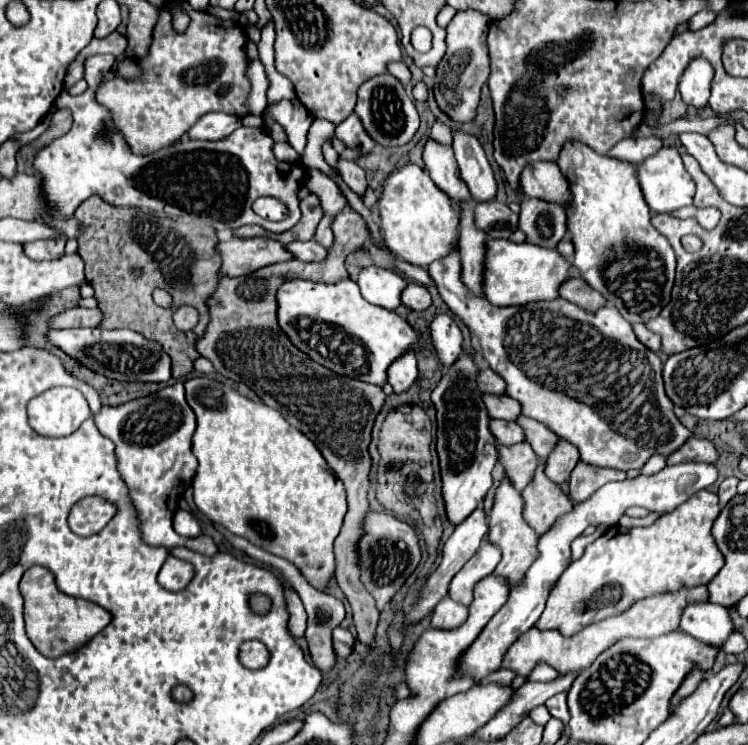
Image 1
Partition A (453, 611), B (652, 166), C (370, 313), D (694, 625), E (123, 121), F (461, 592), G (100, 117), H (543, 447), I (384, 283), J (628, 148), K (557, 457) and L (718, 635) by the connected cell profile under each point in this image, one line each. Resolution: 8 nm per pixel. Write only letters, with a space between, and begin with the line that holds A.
A
B
C
D L
E
F
G
H
I
J
K

